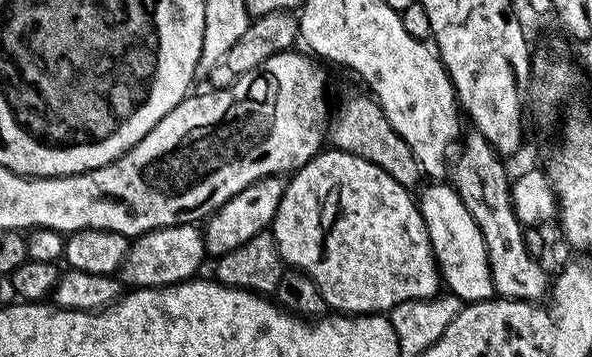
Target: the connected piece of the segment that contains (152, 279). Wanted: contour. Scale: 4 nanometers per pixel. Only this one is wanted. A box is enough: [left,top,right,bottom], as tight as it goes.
[120,225,207,287]

